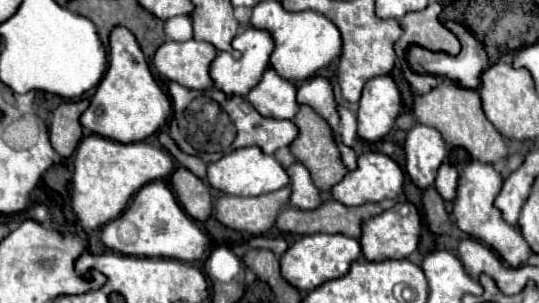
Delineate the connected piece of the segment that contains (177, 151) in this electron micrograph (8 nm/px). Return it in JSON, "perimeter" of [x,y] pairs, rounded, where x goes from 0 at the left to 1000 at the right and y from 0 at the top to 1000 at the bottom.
{"perimeter":[[[301,429],[297,442],[293,442],[293,462],[297,462],[297,475],[323,515],[323,528],[330,535],[330,541],[338,541],[341,554],[349,554],[353,568],[360,568],[367,587],[382,587],[382,535],[375,528],[375,521],[367,521],[367,515],[353,515],[353,508],[345,508],[345,502],[338,502],[338,488],[330,488],[330,475],[323,475],[323,462],[315,462],[315,442],[308,436],[308,429]]]}

